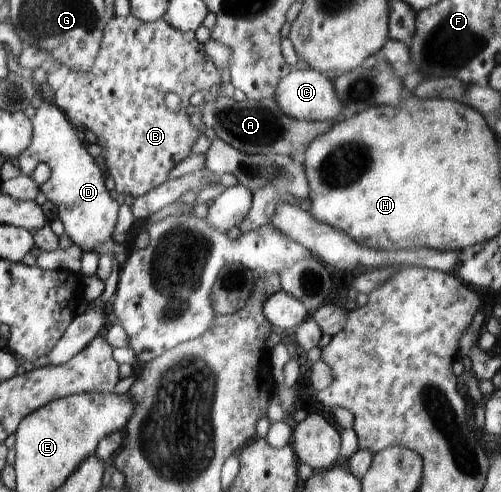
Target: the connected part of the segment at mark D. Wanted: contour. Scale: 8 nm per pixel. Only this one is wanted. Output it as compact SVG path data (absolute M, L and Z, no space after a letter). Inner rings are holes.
M47 102L41 103L31 120L33 122L32 142L29 148L18 156L19 169L22 174L30 177L41 162L51 167L50 180L39 185L39 188L46 198L55 205L56 214L59 220L63 222L64 232L67 233L73 245L78 246L83 252L92 252L95 246L99 246L99 244L113 238L113 231L115 230L115 224L117 224L117 212L120 206L111 195L112 188L109 180L103 174L103 167L98 166L94 158L89 155L87 151L89 140L81 136L57 105Z

